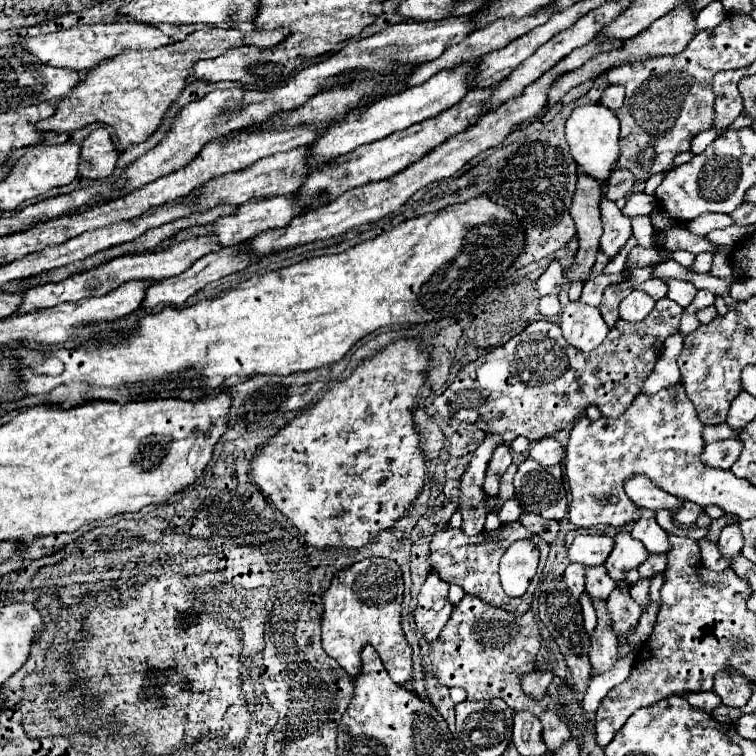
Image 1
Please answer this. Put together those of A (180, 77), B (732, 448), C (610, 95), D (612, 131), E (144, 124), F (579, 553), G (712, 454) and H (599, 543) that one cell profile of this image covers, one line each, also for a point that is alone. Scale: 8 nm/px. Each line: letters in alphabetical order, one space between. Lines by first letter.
A E
B G
C
D
F H

